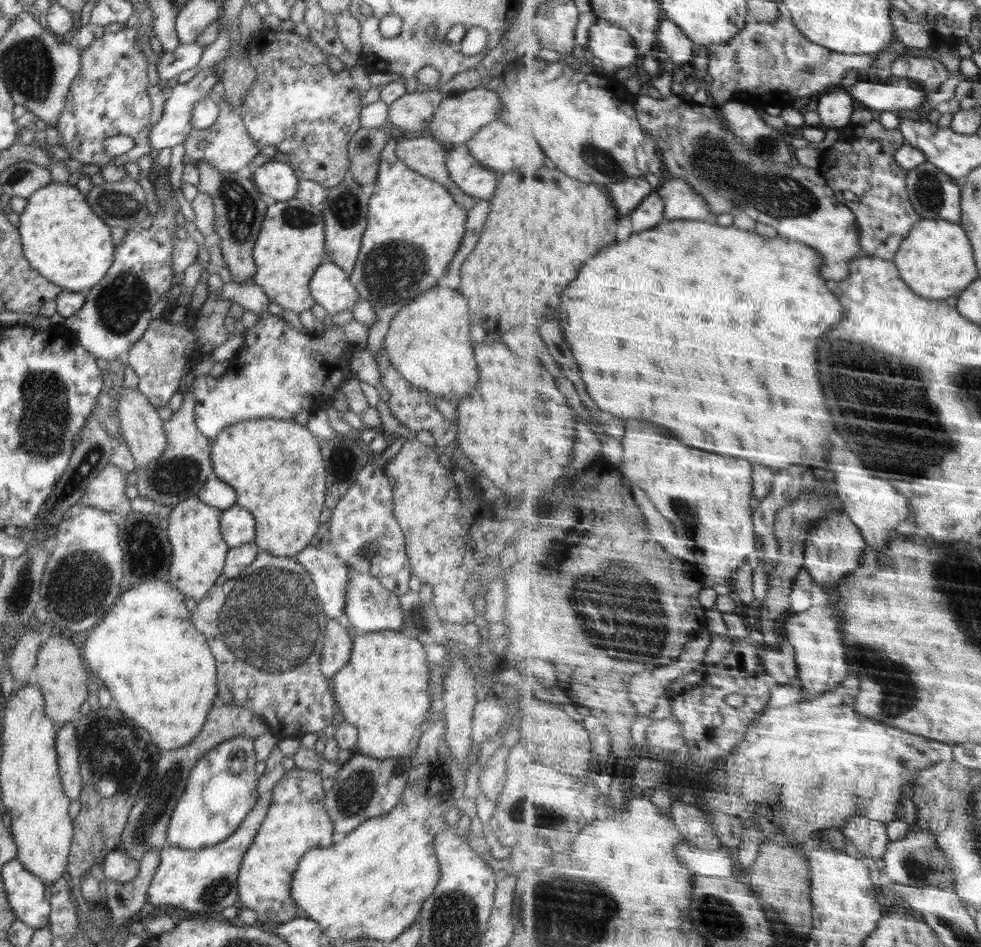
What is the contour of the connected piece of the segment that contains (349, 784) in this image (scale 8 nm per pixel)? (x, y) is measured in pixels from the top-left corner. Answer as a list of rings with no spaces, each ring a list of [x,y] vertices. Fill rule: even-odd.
[[[354,752],[341,764],[338,777],[334,779],[334,789],[328,791],[323,800],[322,807],[329,814],[334,831],[348,834],[366,819],[388,814],[407,787],[410,767],[410,756],[376,759]]]

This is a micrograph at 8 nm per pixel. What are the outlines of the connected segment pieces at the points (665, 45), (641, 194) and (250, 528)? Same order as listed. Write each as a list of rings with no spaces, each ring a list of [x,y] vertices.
[[[666,18],[662,28],[659,28],[658,38],[661,49],[669,55],[676,66],[693,64],[699,46],[676,24],[676,21]]]
[[[630,177],[618,181],[609,188],[619,212],[622,216],[631,216],[657,190],[652,187],[646,177]]]
[[[232,505],[221,511],[220,534],[229,548],[252,543],[255,539],[254,517],[242,506]]]

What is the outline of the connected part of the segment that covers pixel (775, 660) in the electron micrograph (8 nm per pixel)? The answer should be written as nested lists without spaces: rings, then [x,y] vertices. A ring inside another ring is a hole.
[[[766,646],[766,654],[762,654],[762,662],[766,666],[767,674],[772,676],[772,682],[780,684],[793,684],[802,686],[800,680],[800,668],[796,656],[788,656],[780,650],[774,650],[774,647]]]

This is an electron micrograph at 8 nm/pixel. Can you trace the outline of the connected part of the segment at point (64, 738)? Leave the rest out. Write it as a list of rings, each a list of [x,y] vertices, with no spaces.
[[[72,722],[57,726],[55,745],[63,791],[71,801],[76,800],[81,796],[81,774],[79,773],[78,741]]]

